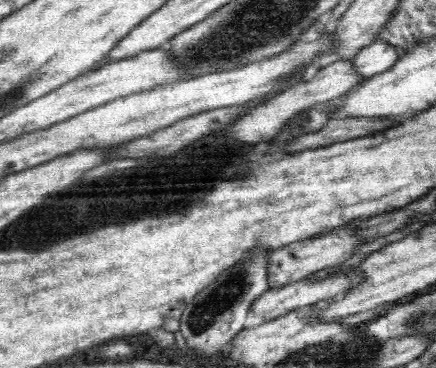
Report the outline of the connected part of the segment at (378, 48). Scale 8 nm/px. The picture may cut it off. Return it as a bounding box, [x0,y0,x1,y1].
[353,40,399,79]

